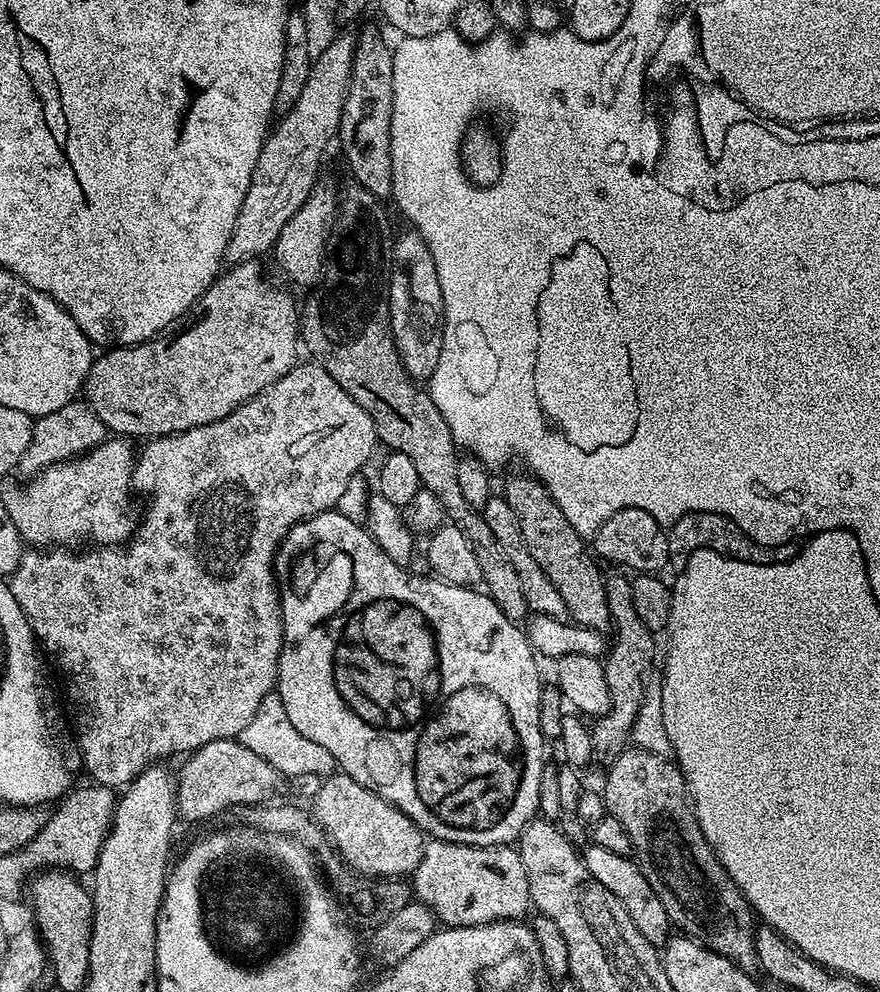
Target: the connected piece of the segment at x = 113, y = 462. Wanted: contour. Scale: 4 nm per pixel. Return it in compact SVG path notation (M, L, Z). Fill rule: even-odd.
M106 438L97 448L91 448L63 464L52 464L43 472L33 475L25 488L10 489L8 513L21 541L36 550L51 550L57 546L75 545L72 544L75 540L89 540L87 543L92 546L120 546L131 540L134 531L134 448L132 452L128 444L131 443L124 438Z

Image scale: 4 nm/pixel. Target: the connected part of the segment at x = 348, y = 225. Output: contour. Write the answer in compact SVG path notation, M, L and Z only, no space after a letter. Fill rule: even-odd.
M351 186L343 193L342 191L338 196L338 207L334 213L334 219L330 225L330 231L328 234L328 244L330 245L330 260L336 263L336 268L325 267L322 275L319 277L318 283L315 285L312 297L308 301L303 301L302 315L299 317L300 331L302 333L302 344L308 347L308 352L315 363L322 366L322 370L326 370L326 374L330 374L330 378L334 378L334 382L338 382L338 386L342 386L342 390L346 390L346 394L350 394L350 398L354 398L354 402L358 402L358 406L362 406L362 410L366 410L366 414L370 414L370 418L374 422L374 430L376 431L376 439L381 445L385 444L385 449L401 452L406 454L406 458L410 458L410 462L414 462L414 470L418 470L418 478L421 485L426 490L430 490L438 498L438 502L442 502L447 519L455 522L458 526L458 530L462 530L462 534L466 534L466 542L470 542L470 546L474 550L474 554L478 554L478 570L480 571L480 578L483 587L486 589L487 595L492 597L492 601L495 602L498 607L506 614L506 618L520 622L523 621L524 615L529 615L530 609L526 602L526 594L522 594L522 582L518 582L518 572L514 570L514 566L508 560L508 553L505 552L504 547L494 538L494 534L490 530L490 526L482 518L476 518L476 520L464 520L470 514L470 507L466 502L466 498L460 493L458 482L458 468L461 462L461 457L456 456L458 453L458 445L456 439L452 436L450 426L446 422L446 418L442 418L442 414L438 410L438 406L432 400L431 395L427 391L419 392L417 381L413 380L409 376L408 371L404 369L404 363L402 358L398 354L396 349L396 343L392 337L392 331L390 330L390 306L388 305L388 279L392 276L392 261L390 259L390 249L394 243L394 231L388 225L388 212L384 209L385 201L379 196L370 194L370 190L359 186Z

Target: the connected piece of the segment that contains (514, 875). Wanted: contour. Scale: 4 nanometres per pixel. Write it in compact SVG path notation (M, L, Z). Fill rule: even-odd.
M429 839L410 887L415 899L449 928L495 924L497 920L519 921L523 917L520 915L530 908L532 898L526 882L526 866L522 866L519 851L512 846L483 848Z

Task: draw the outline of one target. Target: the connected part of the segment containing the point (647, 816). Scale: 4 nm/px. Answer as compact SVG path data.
M632 746L611 761L609 768L602 787L607 815L626 826L634 859L646 874L646 882L654 886L662 906L666 906L673 925L740 968L755 969L758 963L752 907L706 842L679 767L671 759Z

